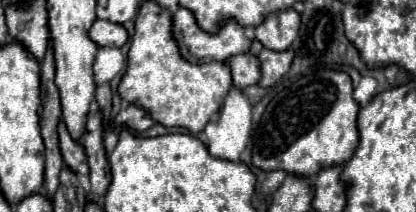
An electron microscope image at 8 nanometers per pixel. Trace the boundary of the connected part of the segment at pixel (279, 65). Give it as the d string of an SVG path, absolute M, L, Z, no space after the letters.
M262 49L258 55L260 61L260 87L272 87L276 81L280 81L280 77L290 69L292 63L292 49L284 51L284 53L272 53L270 49Z

